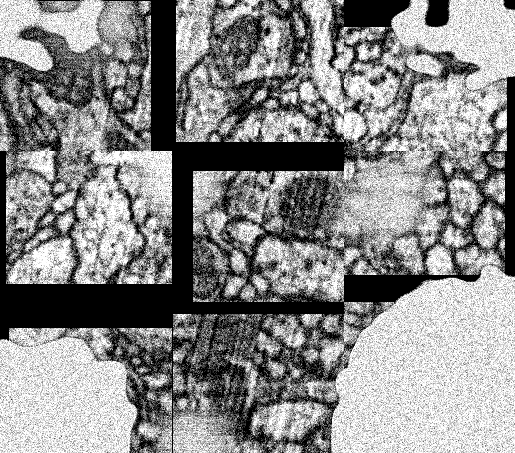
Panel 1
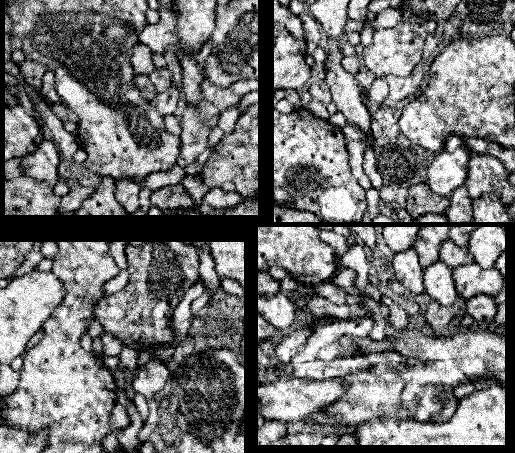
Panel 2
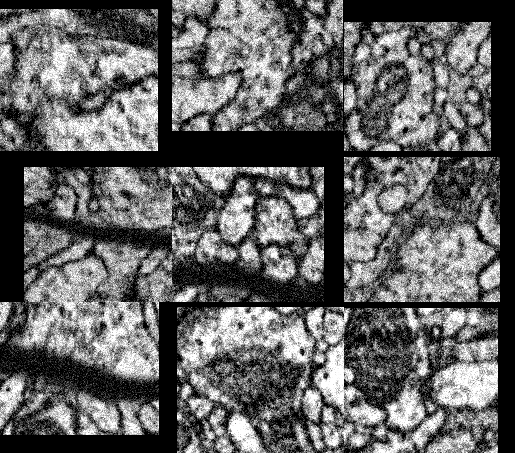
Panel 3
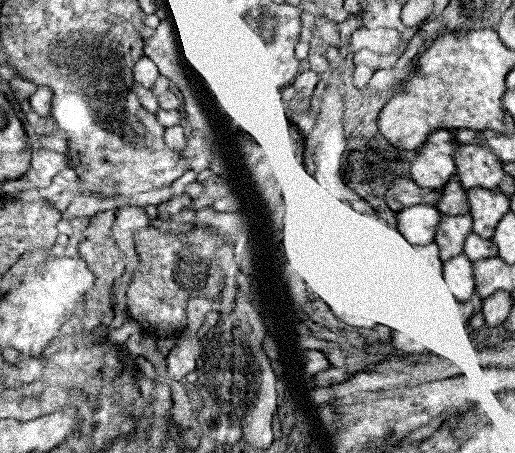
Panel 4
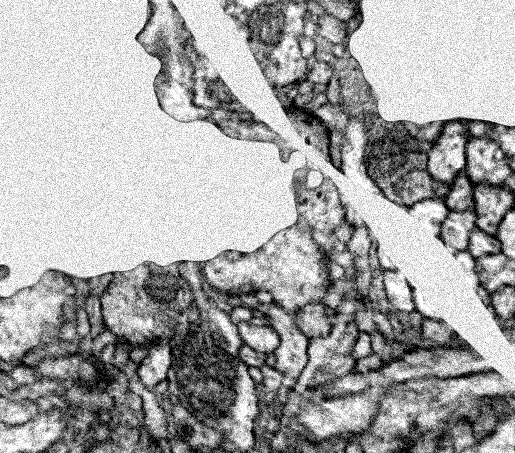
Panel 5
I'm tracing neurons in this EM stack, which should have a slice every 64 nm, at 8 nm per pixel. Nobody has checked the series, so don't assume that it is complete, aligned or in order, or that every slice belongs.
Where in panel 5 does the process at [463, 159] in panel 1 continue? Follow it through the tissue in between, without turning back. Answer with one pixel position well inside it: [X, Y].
[486, 162]

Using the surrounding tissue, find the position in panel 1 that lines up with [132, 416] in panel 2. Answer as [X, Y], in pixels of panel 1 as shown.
[154, 426]

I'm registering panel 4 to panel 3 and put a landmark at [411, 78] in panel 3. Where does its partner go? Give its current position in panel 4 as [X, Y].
[275, 23]

